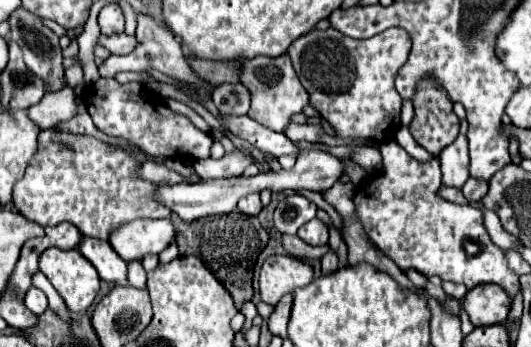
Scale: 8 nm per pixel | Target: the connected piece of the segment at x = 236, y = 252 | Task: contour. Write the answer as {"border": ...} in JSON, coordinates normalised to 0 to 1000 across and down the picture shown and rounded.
{"border":[[[448,605],[418,622],[384,622],[384,640],[343,640],[331,617],[320,622],[331,651],[331,703],[343,738],[377,738],[388,767],[395,767],[399,790],[429,830],[437,847],[444,888],[456,870],[475,865],[475,772],[482,761],[486,732],[505,703],[505,669],[493,657],[482,622],[452,617]]]}

